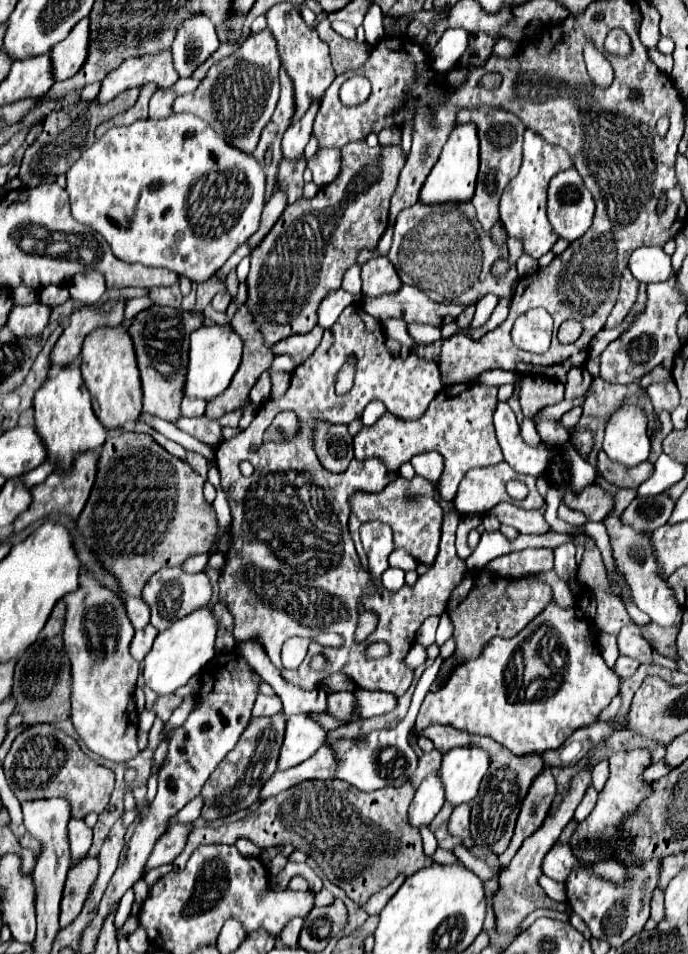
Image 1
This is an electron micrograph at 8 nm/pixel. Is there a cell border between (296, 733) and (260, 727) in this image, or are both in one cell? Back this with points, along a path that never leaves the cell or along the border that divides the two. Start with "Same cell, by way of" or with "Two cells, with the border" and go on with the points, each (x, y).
Two cells, with the border (277, 770), (277, 762), (279, 752), (284, 740), (287, 718)

